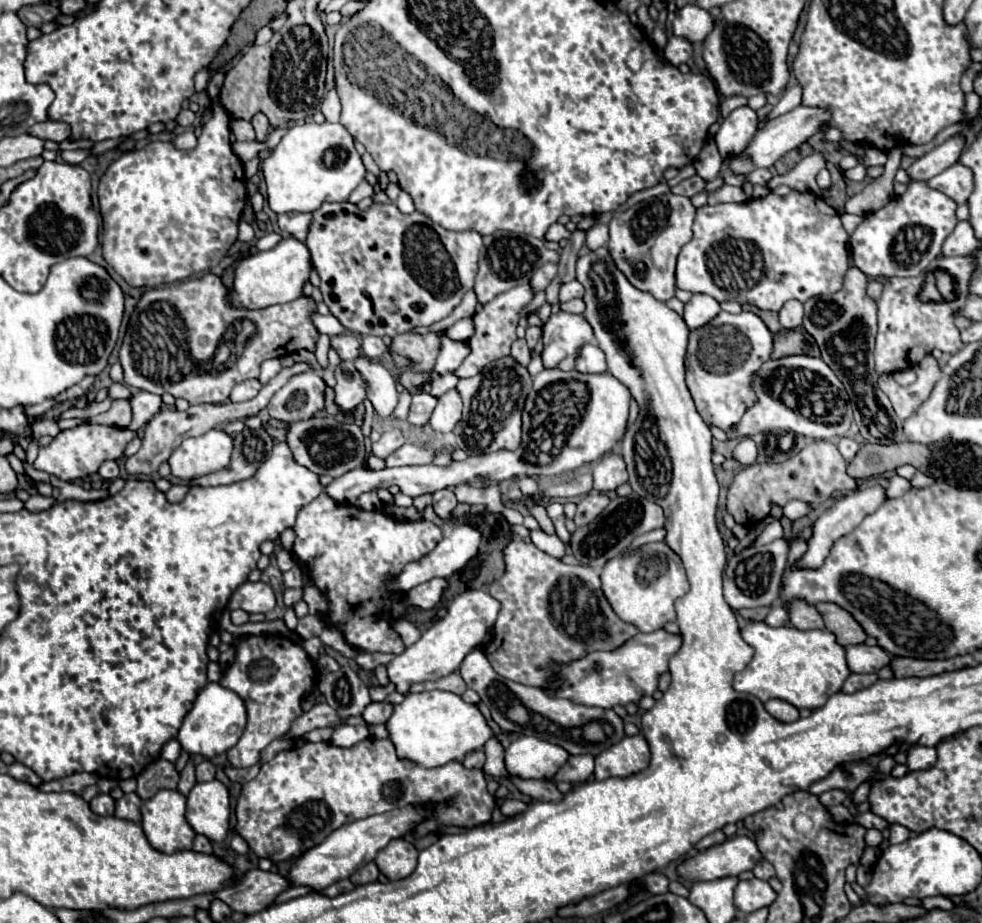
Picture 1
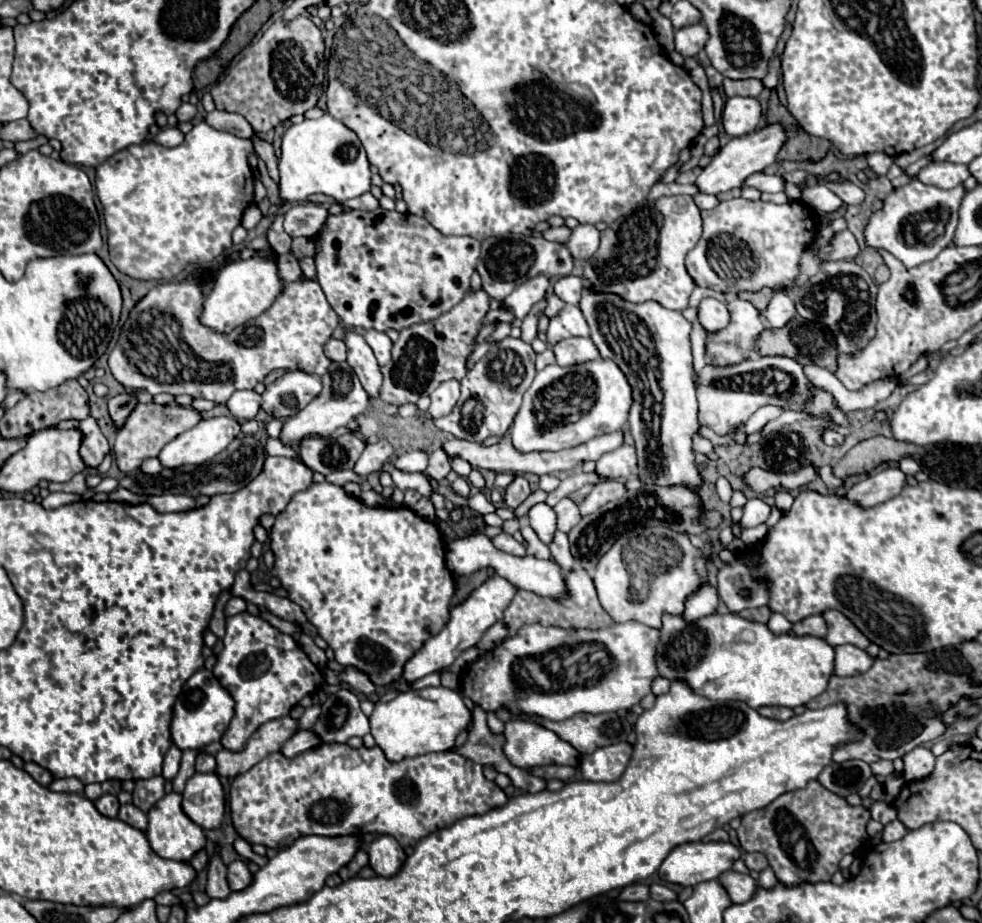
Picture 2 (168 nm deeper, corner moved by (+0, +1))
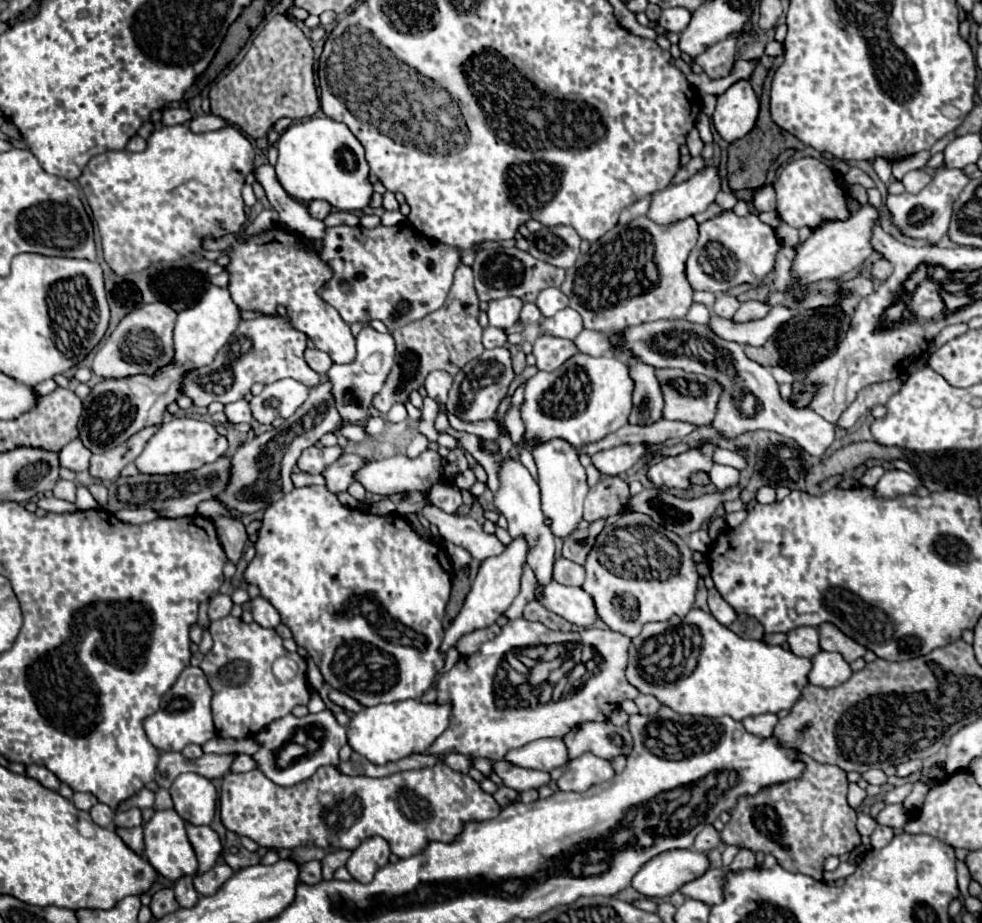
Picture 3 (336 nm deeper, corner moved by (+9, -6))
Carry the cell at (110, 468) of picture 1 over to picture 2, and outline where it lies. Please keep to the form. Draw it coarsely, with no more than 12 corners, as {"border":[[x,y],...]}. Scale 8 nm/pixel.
{"border":[[92,416],[78,424],[80,456],[98,466],[110,446]]}

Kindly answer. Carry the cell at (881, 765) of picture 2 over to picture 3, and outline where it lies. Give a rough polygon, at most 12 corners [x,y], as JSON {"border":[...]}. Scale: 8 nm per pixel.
{"border":[[869,769],[861,777],[871,785],[885,785],[881,769]]}

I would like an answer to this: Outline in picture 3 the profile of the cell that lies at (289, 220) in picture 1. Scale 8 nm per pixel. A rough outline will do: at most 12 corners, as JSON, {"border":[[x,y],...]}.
{"border":[[311,201],[309,215],[325,219],[331,211],[327,201]]}

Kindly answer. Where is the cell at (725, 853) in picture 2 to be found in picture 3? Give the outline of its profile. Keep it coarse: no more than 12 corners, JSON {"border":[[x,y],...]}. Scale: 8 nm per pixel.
{"border":[[673,849],[653,857],[633,877],[645,897],[669,897],[699,879],[705,853]]}

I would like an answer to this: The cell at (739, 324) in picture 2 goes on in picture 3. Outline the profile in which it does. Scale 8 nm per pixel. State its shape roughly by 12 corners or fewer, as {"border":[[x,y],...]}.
{"border":[[719,295],[713,311],[721,317],[733,317],[739,301]]}

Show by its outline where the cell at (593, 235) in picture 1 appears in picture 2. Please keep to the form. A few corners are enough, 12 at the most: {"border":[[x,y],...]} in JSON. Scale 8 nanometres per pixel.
{"border":[[590,224],[572,228],[564,246],[576,260],[598,250],[600,232]]}

